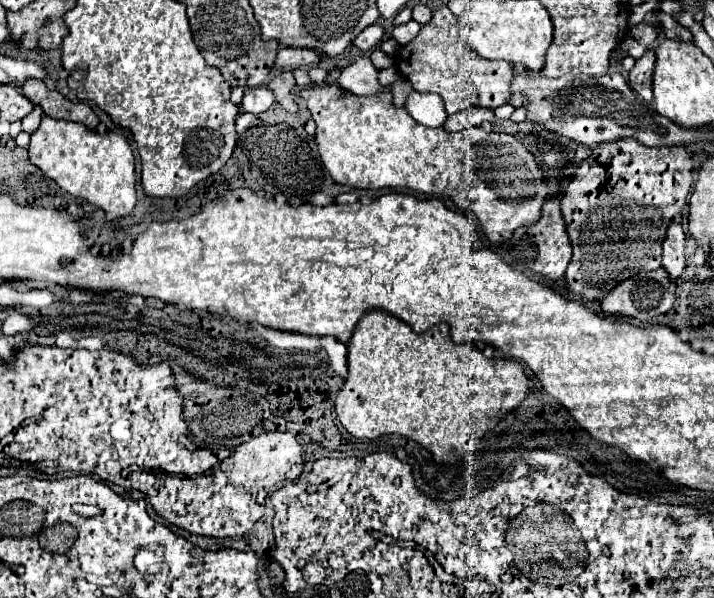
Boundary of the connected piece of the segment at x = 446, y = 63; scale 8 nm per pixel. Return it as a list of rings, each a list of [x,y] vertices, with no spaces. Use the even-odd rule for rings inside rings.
[[[442,6],[434,10],[432,22],[422,26],[420,34],[396,56],[396,66],[418,92],[436,92],[444,100],[446,114],[456,114],[472,106],[498,108],[510,98],[510,80],[514,70],[510,62],[480,58],[472,48],[464,46],[458,36],[458,18]]]

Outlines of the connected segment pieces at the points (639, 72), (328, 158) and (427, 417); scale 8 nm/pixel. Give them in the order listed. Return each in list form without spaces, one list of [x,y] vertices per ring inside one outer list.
[[[654,48],[646,50],[646,54],[644,54],[640,60],[636,60],[636,66],[634,66],[634,68],[630,70],[630,74],[628,74],[630,86],[632,86],[636,92],[640,92],[642,86],[648,88],[648,86],[652,84],[654,64],[656,64],[656,52],[654,52]]]
[[[322,84],[300,90],[298,94],[308,102],[308,110],[316,122],[316,144],[320,158],[336,184],[364,190],[410,188],[422,194],[448,196],[462,210],[466,210],[466,204],[470,204],[470,200],[466,200],[466,192],[462,192],[462,156],[466,156],[466,130],[450,134],[442,126],[426,128],[414,122],[406,108],[394,108],[390,92],[384,92],[382,96],[354,96],[338,84]]]
[[[372,310],[368,312],[348,344],[348,378],[336,398],[336,414],[346,432],[354,438],[372,440],[380,436],[400,434],[422,444],[436,464],[456,466],[460,462],[476,460],[484,448],[484,436],[504,420],[510,412],[518,410],[528,398],[530,386],[522,366],[514,360],[486,358],[470,344],[454,344],[446,324],[432,326],[422,334],[414,334],[408,324],[398,318]]]

